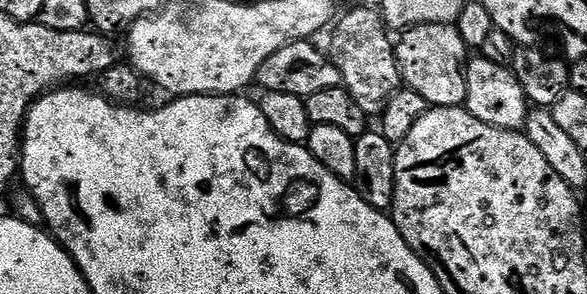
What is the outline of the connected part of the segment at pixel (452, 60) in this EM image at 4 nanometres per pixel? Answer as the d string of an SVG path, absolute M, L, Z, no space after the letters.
M416 24L414 26L408 27L406 31L403 32L403 37L398 37L397 43L395 45L395 61L399 64L399 75L401 77L402 83L406 85L408 89L415 91L425 100L429 106L434 106L436 108L454 108L456 106L462 105L467 98L466 92L466 77L465 77L465 61L468 59L469 53L467 53L467 44L463 41L463 36L458 32L458 27L455 24Z

